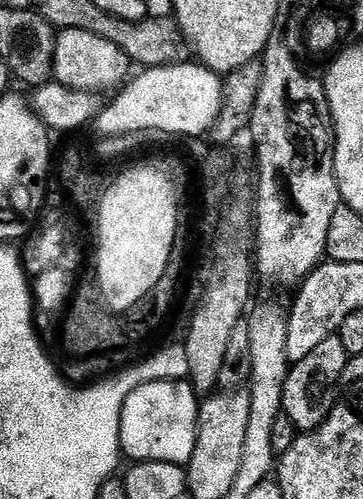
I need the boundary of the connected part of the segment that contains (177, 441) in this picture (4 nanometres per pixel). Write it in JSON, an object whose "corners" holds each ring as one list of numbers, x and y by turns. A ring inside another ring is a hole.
{"corners":[[178,383,178,393,162,393,162,389,154,389,154,393,147,393,146,390,140,389,130,395,131,405,125,405,123,413,122,453,130,456,131,462,134,463,189,466,198,451,199,442,200,417,198,419,198,401,194,395,196,396,195,390,182,383]]}

